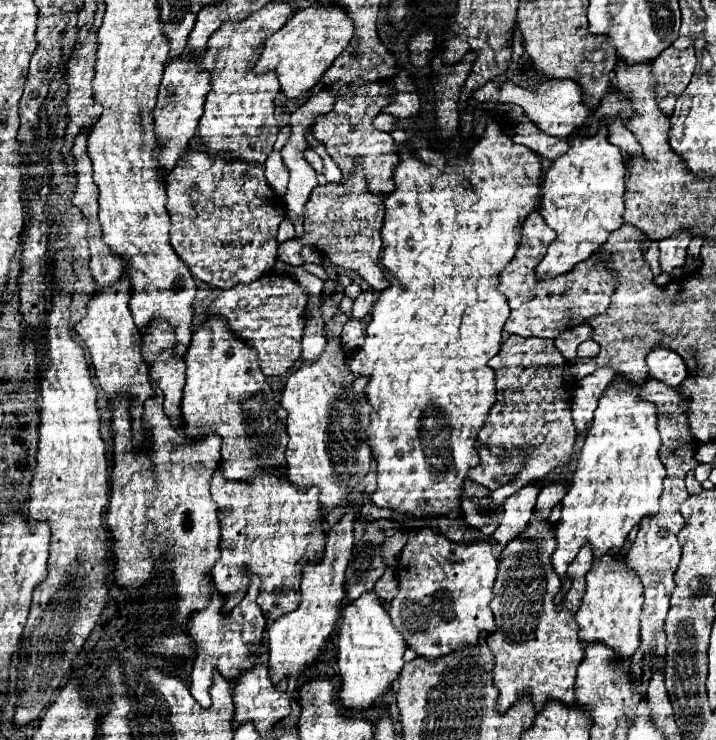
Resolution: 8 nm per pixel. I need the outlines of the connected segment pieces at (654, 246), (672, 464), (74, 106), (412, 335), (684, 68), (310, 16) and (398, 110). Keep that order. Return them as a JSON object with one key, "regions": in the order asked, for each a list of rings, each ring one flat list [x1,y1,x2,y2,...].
{"regions":[[[652,241,646,253,644,254,644,258,649,264,651,271,654,277,657,277,661,269,659,267,659,242]],[[647,379,645,393,641,393,641,397,645,397,645,401,653,401,653,405,657,405,657,429,661,433,661,463,667,469,663,499,683,503,689,497,689,493,685,489,685,475,699,465,693,457,695,449,697,449,697,441,693,439,693,435,689,433,689,427,687,427,685,401,681,399,677,387,667,387,665,383,655,381,655,379]],[[83,27,79,31,79,39,77,39,77,59,71,59,69,65,67,65,67,85,69,85,69,91,67,91,67,97,65,97,65,103,67,103,67,111,69,111,69,123,67,123,67,129,65,129,65,145,61,149,63,153,63,161,67,165,73,163,71,159,71,147,73,147,73,141,75,137,83,131,83,129,89,129,93,127,99,117,101,117,101,105,95,103,93,99,93,91,91,91,91,81,95,77,95,53,97,53,97,35,91,33,87,27]],[[495,121,487,123,487,129,483,137,461,157,451,159,445,151,433,151,427,149,425,139,413,139,411,145,415,147,415,153,409,153,403,149,401,163,395,171,395,191,385,197,385,219,381,229,383,239,383,251,381,251,381,263,383,263,383,275,389,281,389,287,379,293,379,299,373,305,371,311,371,323,365,329,365,345,355,353,351,359,351,373,355,377,367,377,369,383,365,389,365,397,369,401,371,409,371,425,367,429,367,445,377,461,377,489,371,495,371,501,377,507,385,507,403,515,409,515,413,519,423,517,439,517,445,515,449,519,455,519,461,515,461,497,463,497,463,485,469,479,469,469,479,465,477,457,477,433,483,427,489,409,495,403,495,373,487,365,491,357,497,355,503,343,503,325,509,317,509,305,505,295,497,291,499,285,499,273,507,267,507,263,513,259,517,251,517,243,521,239,521,225,525,217,537,207,539,193,541,193,541,163,535,151,531,151,525,145,513,143,509,135,503,133,503,127]],[[679,37,669,49,661,53,657,61,653,61,651,75,655,79,657,103,667,117,673,115,675,101,687,89,695,73,695,65,697,57,691,37]],[[315,3,295,13,285,23,283,29,279,29,275,35,267,39,263,53,255,63,255,73,257,75,267,71,277,73,277,79,281,83,281,93,289,99,301,97,319,83,325,69,329,69,331,63,343,53,351,37,353,37,353,23,345,15,343,7]],[[397,93,397,101,387,105,383,111,399,119,409,119,409,117,417,117,419,109,421,109,421,103,417,93]]]}

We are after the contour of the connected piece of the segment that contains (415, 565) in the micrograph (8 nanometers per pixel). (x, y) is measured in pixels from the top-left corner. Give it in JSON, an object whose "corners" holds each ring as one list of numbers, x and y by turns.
{"corners":[[425,529,411,531,397,575,399,593,389,605,389,615,417,657,429,657,429,661,443,657,445,653,477,645,481,635,497,629,489,607,497,579,497,559,489,541,479,539,465,545,437,533,425,533]]}

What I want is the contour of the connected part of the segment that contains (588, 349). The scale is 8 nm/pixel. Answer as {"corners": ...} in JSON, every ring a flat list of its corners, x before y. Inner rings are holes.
{"corners":[[587,339,585,343,581,343,577,347,577,357,593,357,597,353,599,353,599,345,595,341,591,341,591,339]]}

